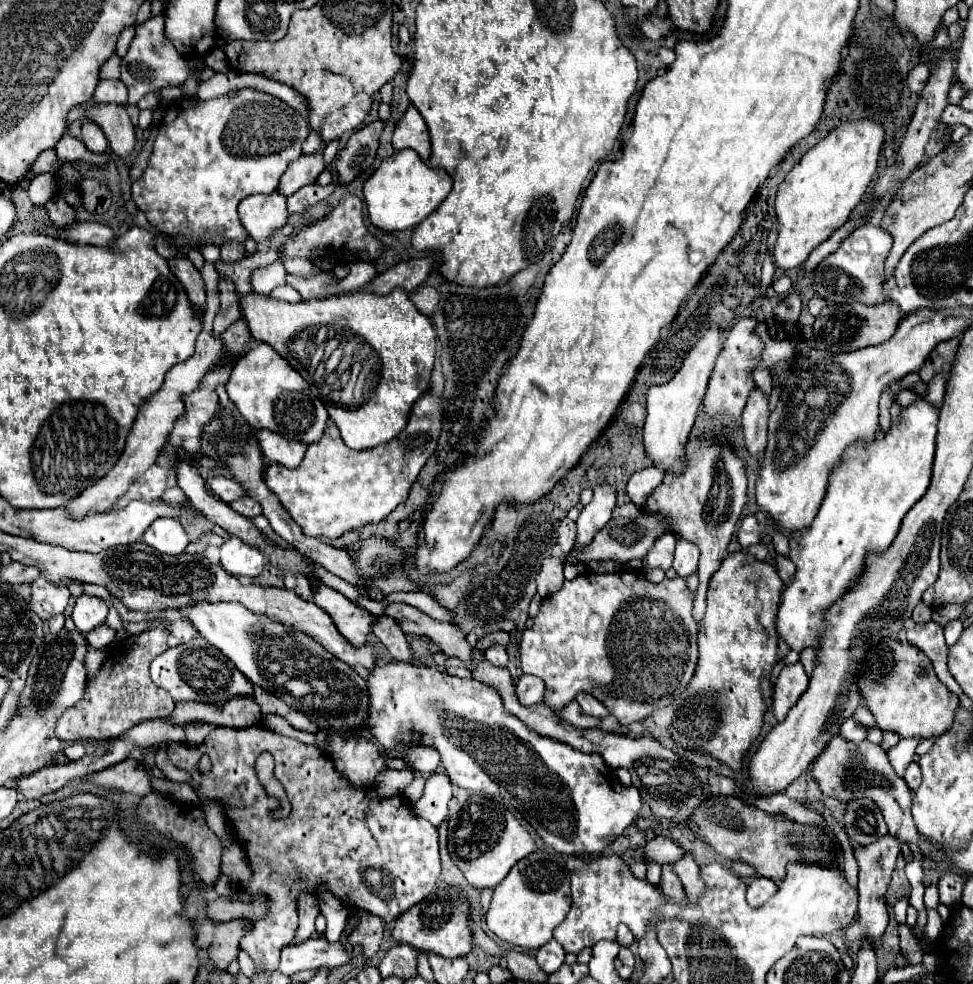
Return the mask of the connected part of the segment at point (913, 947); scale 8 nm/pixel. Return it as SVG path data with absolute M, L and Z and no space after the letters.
M902 923L898 926L898 932L900 937L900 949L903 952L909 965L916 965L923 959L924 952L920 947L920 941L916 938L911 928Z

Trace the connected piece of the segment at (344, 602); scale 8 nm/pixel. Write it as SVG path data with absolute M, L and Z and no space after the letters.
M326 585L316 587L314 603L318 607L322 607L332 617L338 631L354 647L360 647L360 645L366 643L368 633L370 633L370 625L374 621L374 617L368 611L360 609L358 605L348 601L342 593L338 593L338 591L334 591L334 589L326 587Z

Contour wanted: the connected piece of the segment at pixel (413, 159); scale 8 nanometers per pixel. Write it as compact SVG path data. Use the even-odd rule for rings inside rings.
M412 149L396 151L380 163L372 177L364 183L364 199L368 205L370 221L384 231L402 231L416 227L424 221L450 193L452 177L446 169L434 169L426 165Z

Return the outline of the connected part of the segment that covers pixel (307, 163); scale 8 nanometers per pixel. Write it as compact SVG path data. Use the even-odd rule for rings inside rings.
M322 151L314 153L314 155L302 155L298 161L294 161L282 175L280 185L278 185L278 193L284 193L286 197L294 195L298 189L302 189L304 185L314 185L316 177L324 171L324 163L322 163Z

